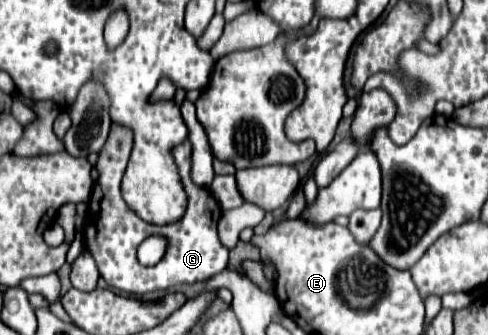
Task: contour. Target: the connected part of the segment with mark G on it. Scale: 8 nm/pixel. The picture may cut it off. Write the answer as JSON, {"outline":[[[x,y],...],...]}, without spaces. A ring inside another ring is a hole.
{"outline":[[[113,122],[107,142],[99,150],[99,158],[93,166],[99,172],[99,178],[93,186],[93,194],[89,200],[89,210],[83,220],[81,234],[83,234],[85,250],[91,252],[101,278],[117,290],[125,290],[129,294],[145,294],[155,290],[167,290],[177,284],[203,282],[223,272],[227,268],[229,250],[219,242],[219,236],[217,236],[217,222],[221,218],[221,208],[215,202],[209,188],[201,188],[191,180],[191,152],[193,152],[191,142],[185,140],[173,150],[175,162],[179,166],[183,184],[189,194],[189,206],[185,216],[179,222],[165,224],[165,226],[143,222],[121,198],[121,190],[119,190],[121,176],[126,170],[132,143],[133,132],[127,126]],[[153,234],[167,238],[167,250],[155,266],[143,266],[137,260],[137,246],[147,236],[153,236]]]}

